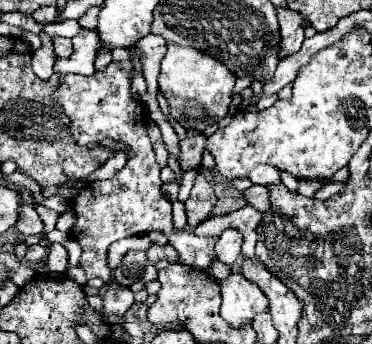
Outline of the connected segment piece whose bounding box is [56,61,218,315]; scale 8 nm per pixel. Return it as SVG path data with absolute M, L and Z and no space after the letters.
M124 61L110 63L104 71L96 71L92 77L68 73L64 77L64 83L56 91L56 101L64 105L64 113L72 119L72 137L76 139L76 143L88 145L110 137L116 141L124 141L134 153L124 165L124 169L114 175L114 179L90 183L72 201L72 207L76 211L76 225L72 229L72 237L82 245L84 251L80 265L86 271L88 279L98 277L102 281L108 281L108 289L102 295L102 307L106 315L126 315L134 303L132 291L112 281L112 271L106 263L108 247L114 241L122 237L160 231L168 237L168 243L178 251L180 261L184 265L190 265L204 273L208 273L214 263L214 245L218 241L216 237L200 237L192 231L178 231L174 227L172 205L160 191L160 165L156 163L152 145L148 141L148 133L144 127L144 111L140 101L136 101L130 95L130 71L132 63Z

